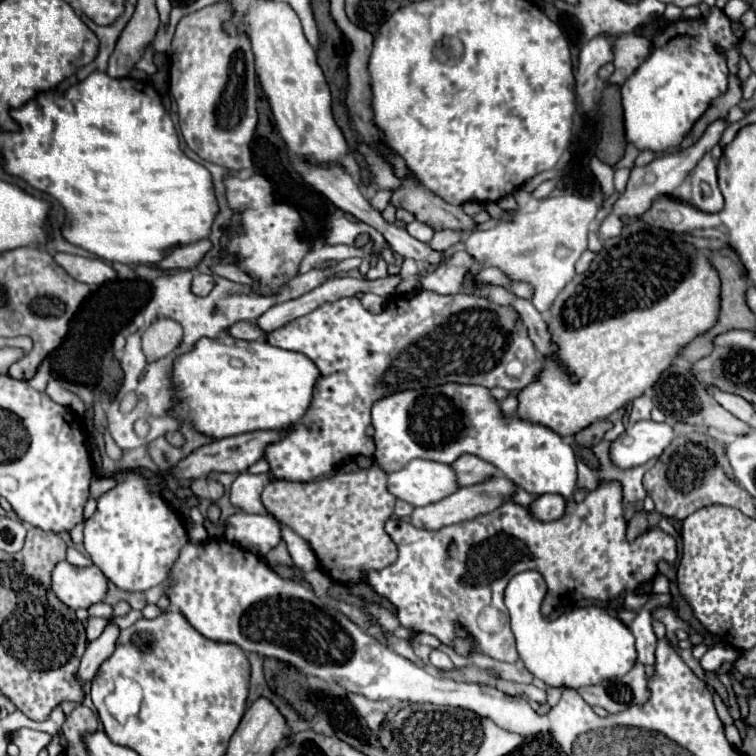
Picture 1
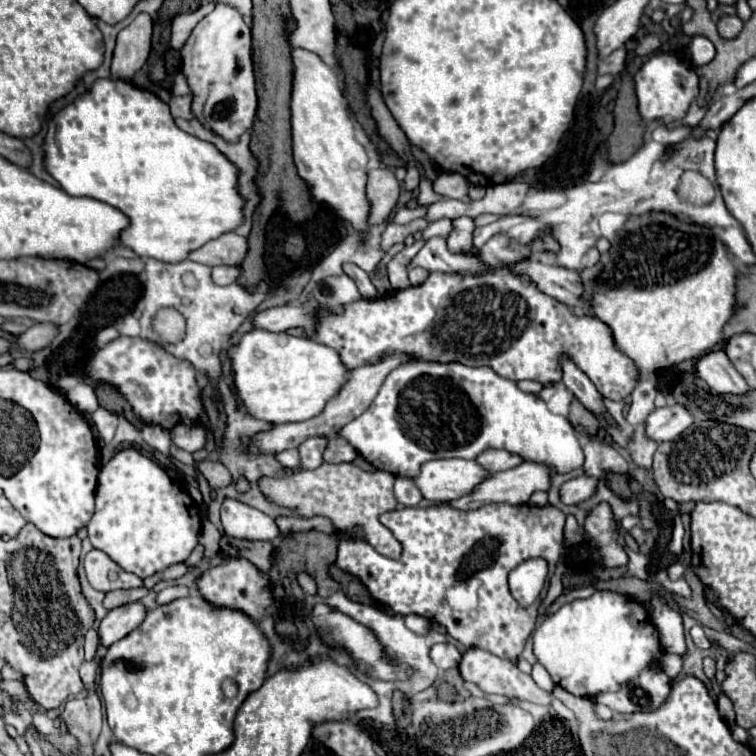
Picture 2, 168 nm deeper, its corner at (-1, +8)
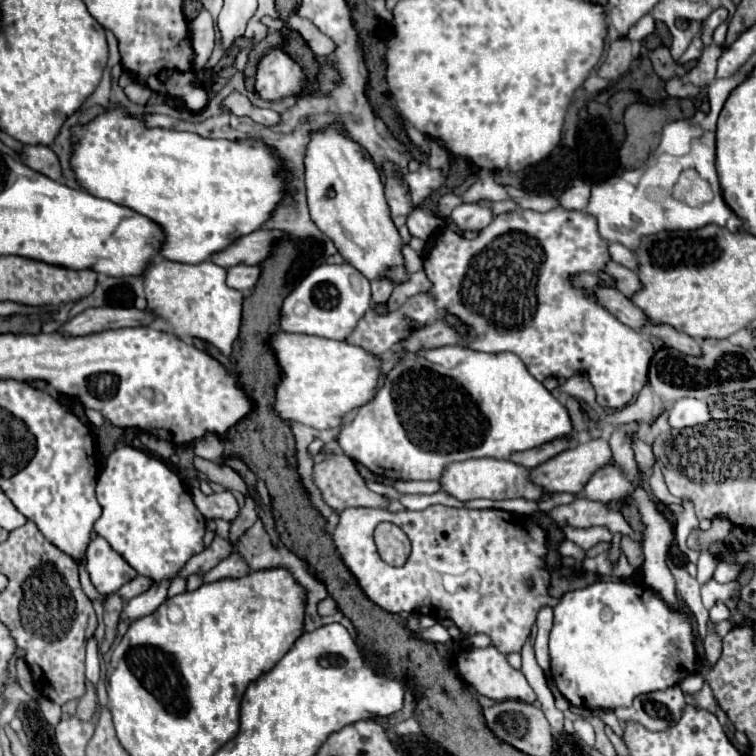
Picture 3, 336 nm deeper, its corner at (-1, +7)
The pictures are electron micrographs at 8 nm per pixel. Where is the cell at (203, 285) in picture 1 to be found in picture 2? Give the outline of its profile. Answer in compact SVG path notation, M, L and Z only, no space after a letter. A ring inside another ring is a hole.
M219 265L219 267L211 269L213 283L217 283L217 285L229 285L229 283L233 283L237 279L237 275L239 275L239 269L229 267L229 265Z

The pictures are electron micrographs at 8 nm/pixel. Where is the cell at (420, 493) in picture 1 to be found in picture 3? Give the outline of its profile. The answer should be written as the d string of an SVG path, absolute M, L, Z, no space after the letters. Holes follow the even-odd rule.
M477 458L477 460L465 460L465 462L453 462L445 468L445 474L441 476L443 490L451 496L455 496L461 502L475 500L475 498L489 498L489 500L507 500L507 498L525 498L525 500L539 500L539 492L543 492L541 486L531 482L531 472L525 466L517 466L509 460L497 460L497 458Z

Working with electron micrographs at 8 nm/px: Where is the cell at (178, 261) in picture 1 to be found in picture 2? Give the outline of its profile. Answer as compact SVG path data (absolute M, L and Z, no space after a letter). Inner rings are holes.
M223 233L217 239L207 241L203 247L189 253L191 261L215 267L215 265L239 265L247 253L247 239L235 233Z

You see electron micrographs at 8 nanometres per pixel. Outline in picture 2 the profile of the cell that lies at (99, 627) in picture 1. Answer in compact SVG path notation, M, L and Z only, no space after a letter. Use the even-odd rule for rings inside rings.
M89 629L85 635L84 652L87 661L93 661L98 648L98 633L95 629Z

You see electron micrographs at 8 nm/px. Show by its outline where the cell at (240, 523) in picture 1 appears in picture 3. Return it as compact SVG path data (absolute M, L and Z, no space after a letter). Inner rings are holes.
M193 488L191 494L195 494L193 502L205 518L211 518L211 520L221 518L221 520L227 520L227 522L237 518L239 504L237 504L237 500L231 492L225 490L225 492L219 492L219 494L213 492L213 494L205 496L199 488Z

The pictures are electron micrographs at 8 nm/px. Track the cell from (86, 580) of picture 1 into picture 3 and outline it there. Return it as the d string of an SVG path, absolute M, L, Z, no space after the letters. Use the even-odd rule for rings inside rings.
M101 536L93 538L87 548L87 572L101 594L113 594L137 576L137 572Z

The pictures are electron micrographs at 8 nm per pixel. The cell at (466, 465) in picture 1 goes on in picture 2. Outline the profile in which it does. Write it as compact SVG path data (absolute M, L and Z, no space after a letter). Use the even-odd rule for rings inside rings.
M485 449L483 453L477 455L475 459L487 473L495 473L495 471L503 471L503 469L511 469L515 465L519 465L523 459L513 455L513 453L507 453L507 451L501 451L501 449Z

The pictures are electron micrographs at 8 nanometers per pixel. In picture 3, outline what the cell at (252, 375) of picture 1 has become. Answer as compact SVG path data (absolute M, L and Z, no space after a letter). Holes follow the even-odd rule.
M277 332L271 336L271 348L277 352L283 380L277 386L275 410L281 418L307 424L311 428L341 426L343 416L371 402L381 382L381 358L361 346L347 342Z

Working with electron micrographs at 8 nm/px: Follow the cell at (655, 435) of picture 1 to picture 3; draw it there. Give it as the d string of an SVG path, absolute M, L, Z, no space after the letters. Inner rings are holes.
M681 398L673 404L671 408L671 416L669 416L669 424L677 430L681 428L689 428L689 426L697 426L697 424L705 424L711 420L709 414L709 406L705 400L697 400L697 398Z

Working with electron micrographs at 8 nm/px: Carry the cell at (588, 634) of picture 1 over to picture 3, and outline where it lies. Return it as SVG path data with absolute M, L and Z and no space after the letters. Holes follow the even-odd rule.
M619 580L619 582L595 582L591 586L573 590L563 594L563 598L559 600L559 604L553 608L553 628L551 628L551 636L549 636L549 654L551 654L551 676L555 680L555 686L559 688L559 692L577 708L587 708L587 710L595 710L595 708L603 708L603 710L615 710L617 706L625 708L633 704L633 698L641 696L641 694L651 694L653 690L667 690L669 686L679 684L685 676L699 672L701 664L697 660L697 646L695 646L695 632L691 626L691 618L687 612L681 610L671 610L669 606L665 606L665 602L661 602L661 598L657 598L657 594L653 594L653 590L649 590L649 586L641 586L629 580Z

